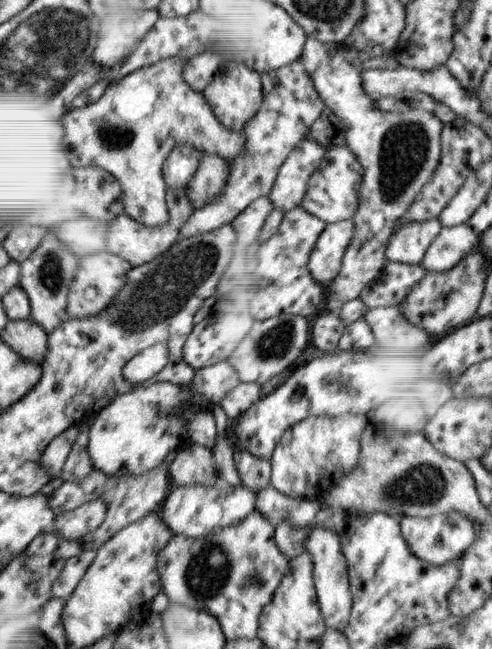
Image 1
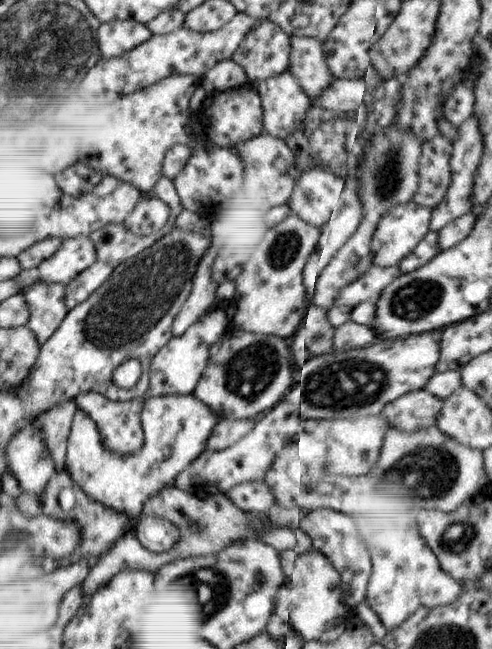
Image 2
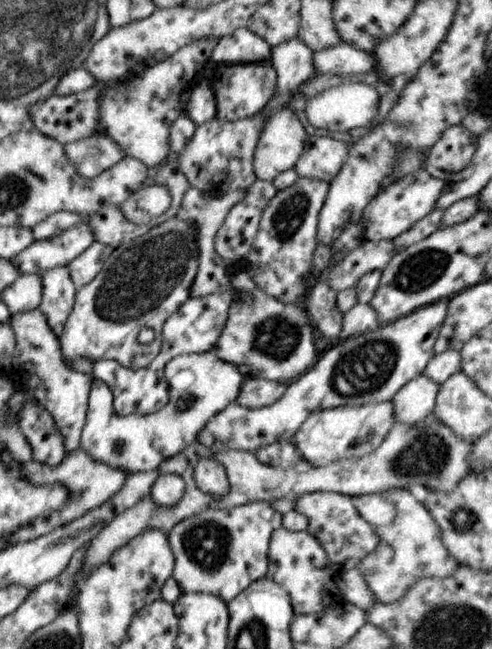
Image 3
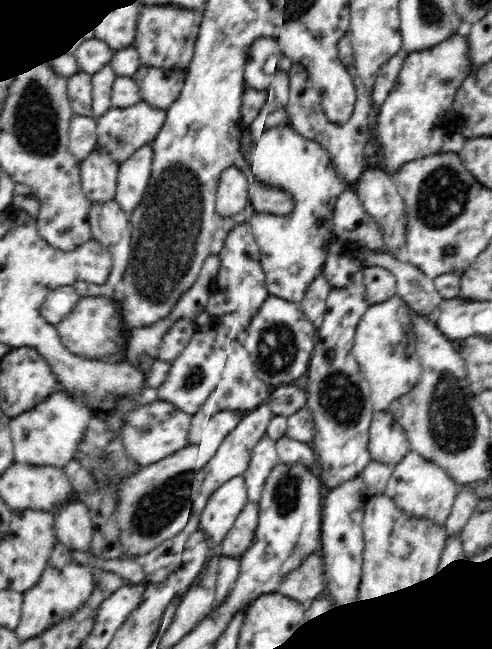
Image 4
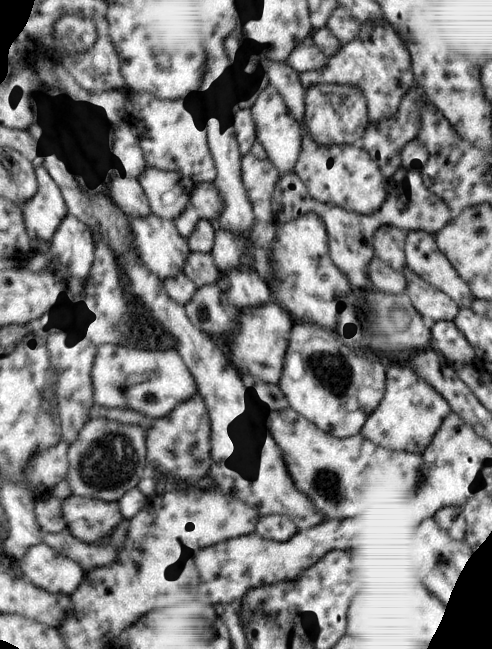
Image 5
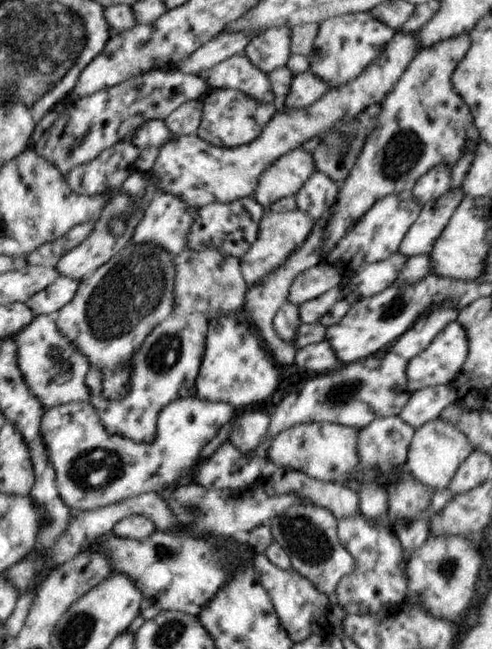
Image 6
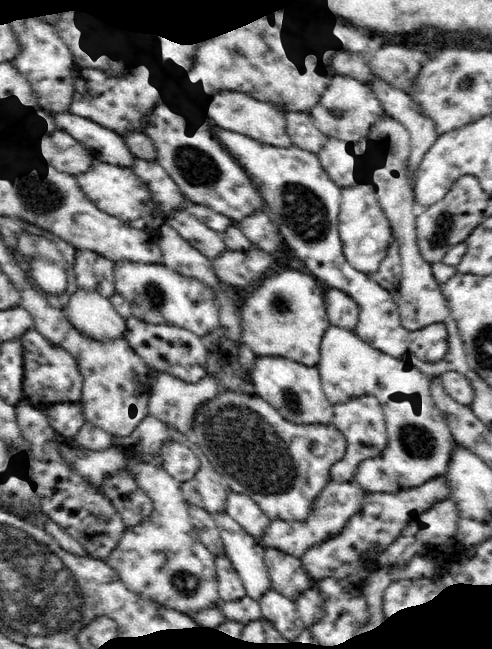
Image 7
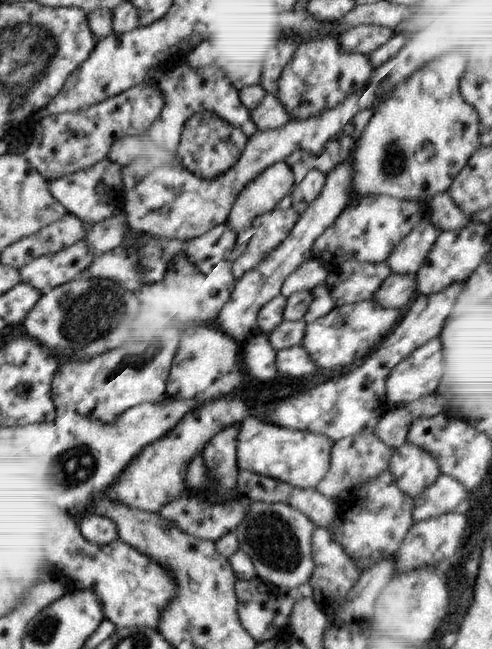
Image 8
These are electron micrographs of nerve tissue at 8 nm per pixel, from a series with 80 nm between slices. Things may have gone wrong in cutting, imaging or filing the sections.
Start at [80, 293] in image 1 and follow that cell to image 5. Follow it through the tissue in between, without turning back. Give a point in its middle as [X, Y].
[445, 337]

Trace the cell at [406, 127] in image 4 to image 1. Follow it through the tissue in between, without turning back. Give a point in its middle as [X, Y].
[122, 579]

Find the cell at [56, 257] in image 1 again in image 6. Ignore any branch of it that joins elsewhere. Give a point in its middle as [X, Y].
[54, 367]

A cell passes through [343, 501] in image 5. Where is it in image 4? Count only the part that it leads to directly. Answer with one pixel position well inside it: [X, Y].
[295, 250]

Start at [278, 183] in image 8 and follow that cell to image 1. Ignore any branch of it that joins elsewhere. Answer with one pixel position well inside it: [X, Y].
[130, 127]

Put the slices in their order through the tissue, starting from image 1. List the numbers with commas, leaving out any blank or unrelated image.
1, 4, 2, 3, 7, 6, 8, 5

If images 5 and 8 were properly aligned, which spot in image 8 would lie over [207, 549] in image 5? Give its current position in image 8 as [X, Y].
[152, 576]

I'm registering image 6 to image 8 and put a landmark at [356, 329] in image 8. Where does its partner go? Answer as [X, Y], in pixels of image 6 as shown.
[368, 325]

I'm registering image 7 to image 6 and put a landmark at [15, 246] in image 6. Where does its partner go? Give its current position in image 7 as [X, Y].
[206, 566]

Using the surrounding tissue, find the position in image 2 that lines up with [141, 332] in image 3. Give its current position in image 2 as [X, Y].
[122, 367]

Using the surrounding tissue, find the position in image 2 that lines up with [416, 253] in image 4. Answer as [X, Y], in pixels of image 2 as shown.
[246, 543]

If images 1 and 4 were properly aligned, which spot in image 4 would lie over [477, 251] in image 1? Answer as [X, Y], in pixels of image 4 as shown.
[255, 569]

